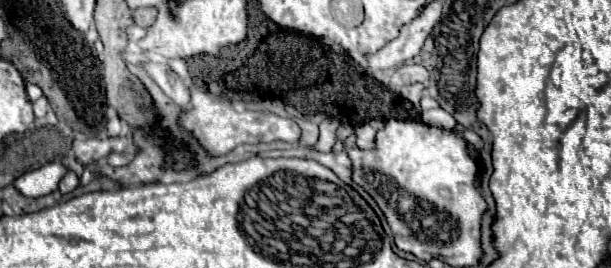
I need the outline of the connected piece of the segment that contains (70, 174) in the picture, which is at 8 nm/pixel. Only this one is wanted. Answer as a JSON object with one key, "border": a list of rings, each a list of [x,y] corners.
{"border":[[[66,171],[66,175],[62,177],[62,181],[60,181],[60,187],[58,187],[58,189],[60,189],[60,193],[62,193],[62,195],[66,195],[66,193],[74,191],[74,189],[78,187],[78,183],[80,183],[80,181],[78,181],[78,175],[76,175],[74,171]]]}

